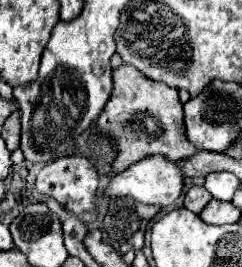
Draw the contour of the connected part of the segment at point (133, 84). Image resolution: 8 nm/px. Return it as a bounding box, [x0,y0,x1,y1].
[96,65,196,173]

